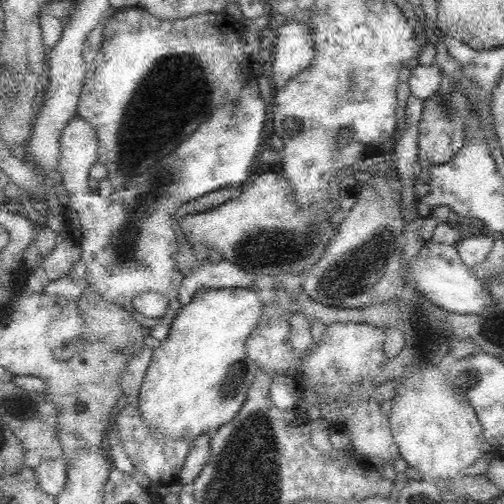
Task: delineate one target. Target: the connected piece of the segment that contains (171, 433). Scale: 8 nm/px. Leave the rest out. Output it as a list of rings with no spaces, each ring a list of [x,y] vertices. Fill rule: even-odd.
[[[200,288],[192,300],[183,305],[169,326],[169,334],[158,348],[153,348],[152,361],[146,370],[143,384],[135,399],[146,425],[166,440],[189,441],[190,452],[183,465],[180,481],[193,483],[210,459],[209,432],[230,422],[241,411],[253,378],[259,370],[249,360],[246,353],[246,340],[262,319],[264,296],[260,292],[245,288]]]

